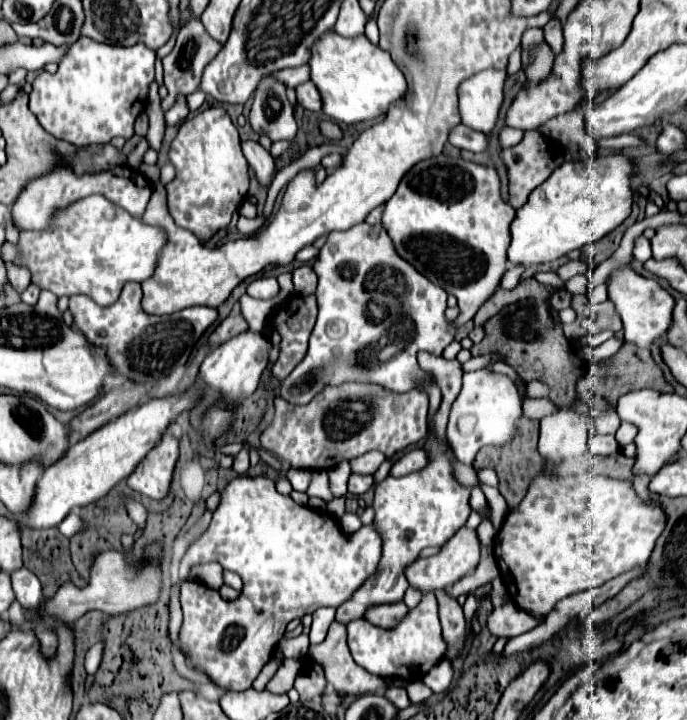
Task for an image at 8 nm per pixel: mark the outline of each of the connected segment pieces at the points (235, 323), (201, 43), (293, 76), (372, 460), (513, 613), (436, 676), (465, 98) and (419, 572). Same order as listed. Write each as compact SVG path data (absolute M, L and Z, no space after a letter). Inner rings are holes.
M237 313L237 315L229 315L229 317L223 319L223 321L215 327L215 331L209 335L207 345L213 349L213 347L229 341L231 337L235 337L235 335L239 335L239 333L243 333L243 331L247 331L245 319L243 319L239 313Z
M191 19L189 23L183 25L183 29L177 35L177 43L173 47L173 51L163 59L163 69L165 69L165 85L169 89L169 95L161 101L161 109L169 111L171 105L175 103L175 95L177 93L185 93L189 95L191 91L199 89L199 77L205 69L205 65L221 51L221 43L215 41L203 27L201 19Z
M307 65L293 67L293 69L281 69L281 71L275 71L273 77L277 81L281 81L285 87L295 87L295 85L301 85L303 81L309 79L309 69L307 69Z
M369 451L369 453L363 453L363 455L355 457L355 459L351 459L349 465L351 465L351 471L353 471L353 473L373 475L383 461L385 461L385 455L383 455L383 453L379 453L379 451Z
M507 601L505 607L493 609L489 613L489 631L495 637L515 637L521 631L529 631L539 623L539 619L523 613L523 609L517 609L513 601Z
M439 661L425 677L423 683L433 691L433 693L445 693L451 687L453 681L453 671L451 671L451 663L449 661Z
M485 69L459 85L459 115L461 123L489 133L497 123L497 113L503 103L503 81L507 69Z
M463 525L443 547L437 555L431 555L427 559L417 559L413 565L409 565L405 569L405 575L409 579L409 585L415 589L421 589L423 593L429 591L437 591L437 589L447 589L453 583L457 583L461 577L465 577L467 573L471 573L477 565L479 565L479 557L481 557L481 543L477 537L475 529L469 529L467 525Z

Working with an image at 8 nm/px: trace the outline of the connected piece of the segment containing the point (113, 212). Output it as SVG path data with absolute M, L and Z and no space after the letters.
M89 195L63 209L55 209L55 213L51 215L49 229L43 229L43 231L21 229L17 245L9 241L1 245L1 259L17 267L27 267L31 271L31 283L55 293L57 297L63 297L63 295L69 297L69 295L81 293L91 297L97 305L105 307L119 297L127 281L141 283L147 277L151 277L163 245L165 245L163 229L145 225L141 219L131 217L125 209L111 205L111 201L107 201L103 195Z

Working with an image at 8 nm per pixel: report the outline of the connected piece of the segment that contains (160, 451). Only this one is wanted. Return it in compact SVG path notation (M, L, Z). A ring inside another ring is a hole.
M167 431L161 435L159 445L155 445L135 467L135 473L127 477L127 485L133 491L155 501L167 497L177 457L179 457L179 443Z

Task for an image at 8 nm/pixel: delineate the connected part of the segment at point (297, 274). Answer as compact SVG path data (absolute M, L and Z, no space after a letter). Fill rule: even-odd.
M301 265L293 269L293 285L297 295L309 295L315 291L317 285L317 275L309 265Z

